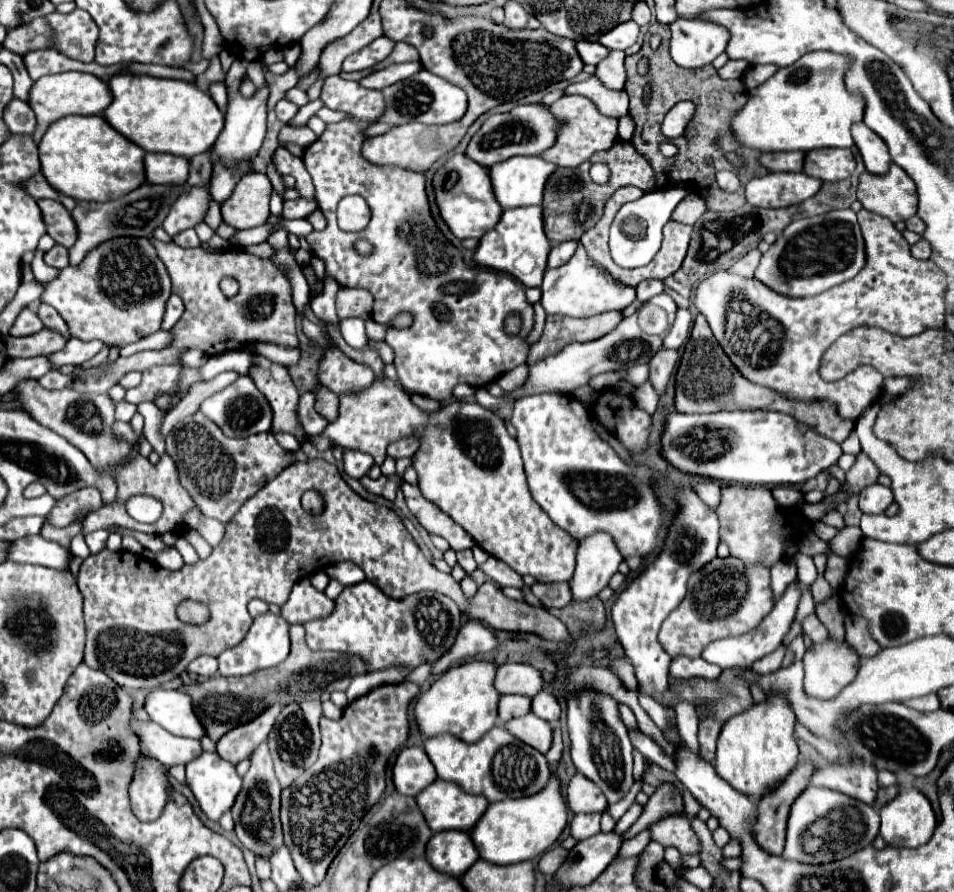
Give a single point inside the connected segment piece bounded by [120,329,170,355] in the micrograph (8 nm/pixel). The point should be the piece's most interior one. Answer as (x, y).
(160, 339)

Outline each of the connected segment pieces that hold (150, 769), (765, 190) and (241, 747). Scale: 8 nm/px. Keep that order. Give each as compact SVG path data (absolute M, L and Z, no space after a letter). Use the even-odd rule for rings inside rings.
M140 755L134 777L128 785L134 815L146 821L158 819L170 801L170 789L172 785L166 775L166 767L148 755Z
M768 173L746 185L746 201L754 207L788 207L810 199L820 187L822 181L804 173Z
M274 703L274 705L266 707L256 719L228 731L228 735L224 735L216 743L218 755L234 765L240 763L242 759L246 759L250 755L252 747L256 747L256 743L262 743L268 737L280 709L282 709L282 705Z

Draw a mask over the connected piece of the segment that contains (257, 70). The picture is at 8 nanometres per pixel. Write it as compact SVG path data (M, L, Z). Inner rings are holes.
M250 62L246 74L257 88L261 87L265 83L264 73L258 62Z

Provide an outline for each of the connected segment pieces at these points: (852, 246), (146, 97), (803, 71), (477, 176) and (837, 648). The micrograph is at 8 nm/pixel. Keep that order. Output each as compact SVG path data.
M836 209L824 215L792 221L776 243L762 255L754 279L786 297L812 297L852 279L864 267L864 239L856 213Z
M126 73L114 75L108 87L112 103L104 109L104 119L144 151L172 153L190 159L212 147L224 127L224 115L218 111L212 97L194 83Z
M830 51L806 53L796 63L780 69L760 87L732 117L732 133L744 147L774 151L812 151L822 147L852 147L850 125L862 119L862 99L844 87L848 57Z
M452 155L434 173L432 187L434 187L440 217L458 239L468 239L468 237L480 239L486 231L490 231L498 223L502 215L500 205L496 203L496 199L492 199L492 189L488 183L488 169L480 167L466 155Z
M832 639L822 645L812 645L812 649L804 655L804 671L804 693L816 699L832 699L856 677L856 651L846 643Z

